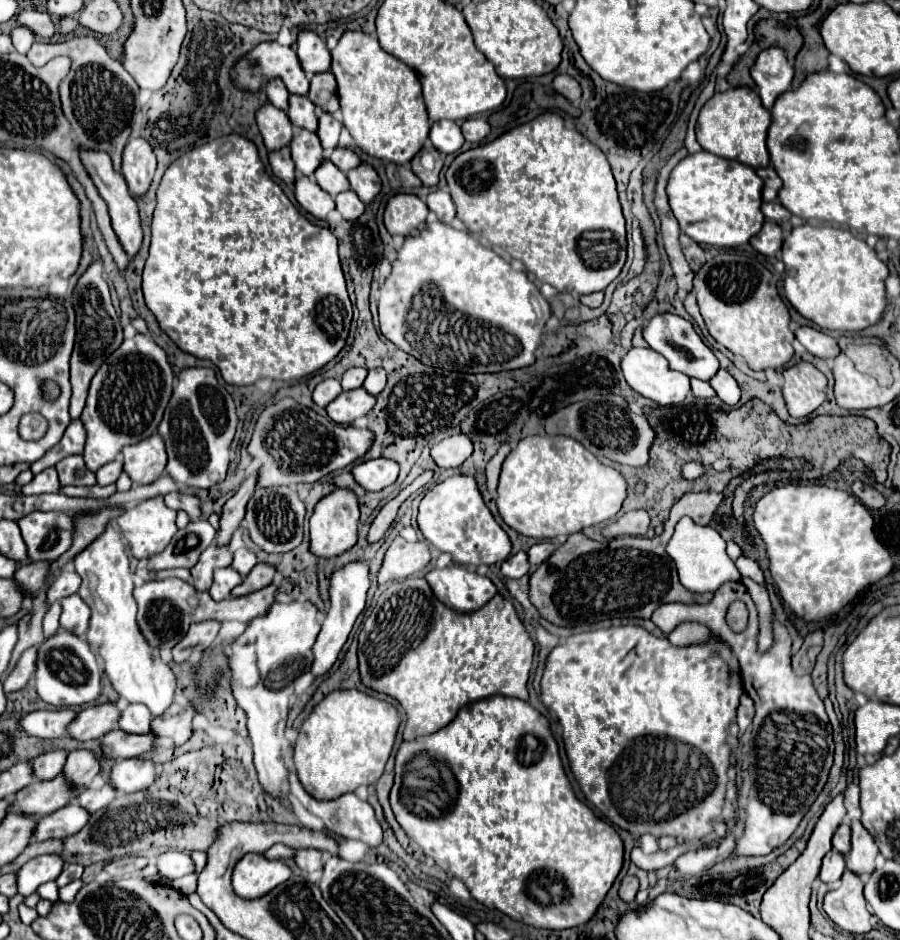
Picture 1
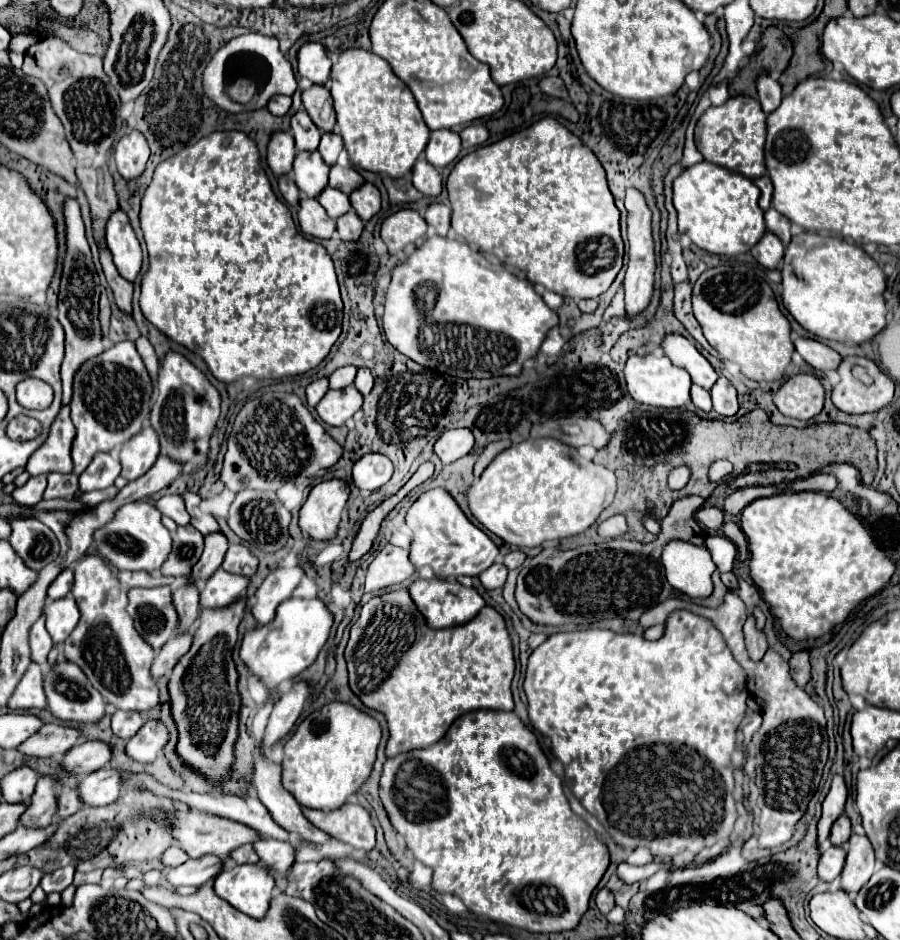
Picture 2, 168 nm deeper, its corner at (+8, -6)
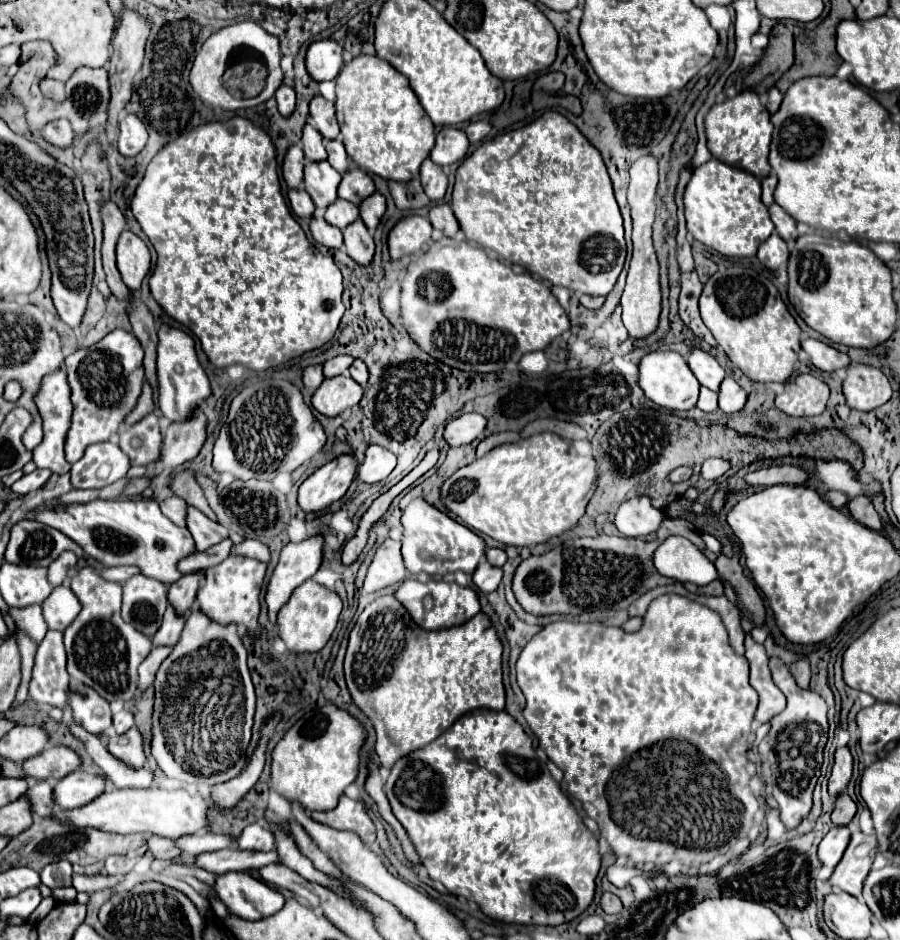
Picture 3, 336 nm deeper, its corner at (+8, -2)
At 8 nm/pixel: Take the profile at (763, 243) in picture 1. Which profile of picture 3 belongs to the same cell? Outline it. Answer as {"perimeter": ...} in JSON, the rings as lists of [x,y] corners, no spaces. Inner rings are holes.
{"perimeter":[[[772,232],[770,238],[764,240],[764,244],[758,248],[756,256],[768,270],[776,270],[788,260],[788,246],[776,232]]]}

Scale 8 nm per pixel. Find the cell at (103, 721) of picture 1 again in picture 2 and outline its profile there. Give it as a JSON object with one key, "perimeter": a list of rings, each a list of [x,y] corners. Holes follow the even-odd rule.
{"perimeter":[[[44,724],[28,742],[16,746],[16,750],[24,756],[34,758],[60,758],[66,750],[70,750],[80,738],[80,732],[60,724]]]}

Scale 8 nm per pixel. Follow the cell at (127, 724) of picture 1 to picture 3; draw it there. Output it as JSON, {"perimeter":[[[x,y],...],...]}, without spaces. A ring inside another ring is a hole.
{"perimeter":[[[122,710],[118,714],[114,714],[114,732],[116,734],[124,734],[126,730],[130,730],[134,726],[134,714],[128,710]]]}

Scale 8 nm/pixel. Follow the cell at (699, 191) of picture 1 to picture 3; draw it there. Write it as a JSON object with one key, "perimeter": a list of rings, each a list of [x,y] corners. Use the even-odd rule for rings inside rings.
{"perimeter":[[[716,158],[698,166],[684,190],[684,216],[688,232],[708,248],[722,256],[754,256],[758,246],[772,234],[774,224],[768,216],[768,208],[760,200],[760,180],[752,174],[728,166]]]}

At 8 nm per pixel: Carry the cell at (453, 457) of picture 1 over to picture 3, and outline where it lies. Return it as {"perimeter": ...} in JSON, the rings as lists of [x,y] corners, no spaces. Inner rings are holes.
{"perimeter":[[[462,414],[446,424],[444,440],[452,448],[464,446],[482,436],[484,428],[486,428],[486,418],[482,414]]]}

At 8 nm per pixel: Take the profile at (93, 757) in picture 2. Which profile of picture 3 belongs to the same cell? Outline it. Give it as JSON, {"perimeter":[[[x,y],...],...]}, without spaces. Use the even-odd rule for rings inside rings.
{"perimeter":[[[46,746],[36,758],[24,762],[24,772],[28,778],[64,778],[72,770],[82,766],[82,758],[68,746]]]}

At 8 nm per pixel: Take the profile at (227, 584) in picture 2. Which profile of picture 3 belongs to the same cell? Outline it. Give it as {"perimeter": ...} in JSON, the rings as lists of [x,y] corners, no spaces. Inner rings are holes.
{"perimeter":[[[226,558],[222,564],[206,570],[206,578],[198,590],[200,610],[220,624],[238,624],[250,634],[258,632],[258,614],[260,614],[260,588],[264,582],[266,564],[252,558]]]}

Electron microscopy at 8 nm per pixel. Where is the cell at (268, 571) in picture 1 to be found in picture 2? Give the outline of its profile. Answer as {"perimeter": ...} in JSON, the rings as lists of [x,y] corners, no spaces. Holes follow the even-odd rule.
{"perimeter":[[[238,600],[220,610],[200,610],[192,648],[184,658],[180,658],[168,678],[170,710],[178,728],[176,754],[184,766],[192,768],[214,786],[222,786],[232,778],[232,766],[236,760],[234,744],[238,740],[240,692],[232,650],[238,642],[238,624],[244,606],[246,600]]]}

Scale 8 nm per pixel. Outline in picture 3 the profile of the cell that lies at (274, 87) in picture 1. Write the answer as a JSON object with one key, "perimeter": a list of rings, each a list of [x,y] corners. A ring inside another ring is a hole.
{"perimeter":[[[282,86],[282,90],[276,92],[276,102],[278,102],[278,110],[282,116],[288,116],[292,114],[294,106],[296,106],[296,94],[294,94],[294,88],[290,86]]]}

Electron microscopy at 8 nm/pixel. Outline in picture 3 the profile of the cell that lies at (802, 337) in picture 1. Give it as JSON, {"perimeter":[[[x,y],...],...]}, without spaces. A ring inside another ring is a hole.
{"perimeter":[[[812,338],[802,340],[802,350],[810,356],[812,364],[824,372],[834,372],[834,370],[846,368],[850,364],[850,358],[846,354],[834,350],[832,346],[828,346],[820,340],[812,340]]]}

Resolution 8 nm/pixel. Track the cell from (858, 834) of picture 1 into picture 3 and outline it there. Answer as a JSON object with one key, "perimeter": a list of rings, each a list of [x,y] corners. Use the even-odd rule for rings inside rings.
{"perimeter":[[[854,832],[850,844],[844,852],[844,858],[836,866],[830,884],[860,898],[862,884],[872,868],[874,854],[878,850],[878,842],[874,836],[866,836],[862,832]]]}

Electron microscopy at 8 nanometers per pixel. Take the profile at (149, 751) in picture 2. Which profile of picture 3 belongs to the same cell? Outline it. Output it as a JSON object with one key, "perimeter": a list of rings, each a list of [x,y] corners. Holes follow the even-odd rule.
{"perimeter":[[[134,726],[132,730],[128,730],[126,734],[114,734],[110,732],[110,742],[108,742],[108,750],[122,762],[140,768],[146,762],[146,754],[144,754],[144,736],[142,732]]]}

